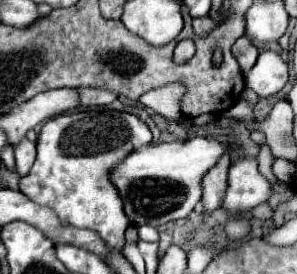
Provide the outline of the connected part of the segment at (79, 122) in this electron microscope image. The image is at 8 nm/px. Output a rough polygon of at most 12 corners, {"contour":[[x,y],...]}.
{"contour":[[128,112],[42,126],[20,180],[60,224],[122,252],[130,226],[110,174],[152,132]]}

